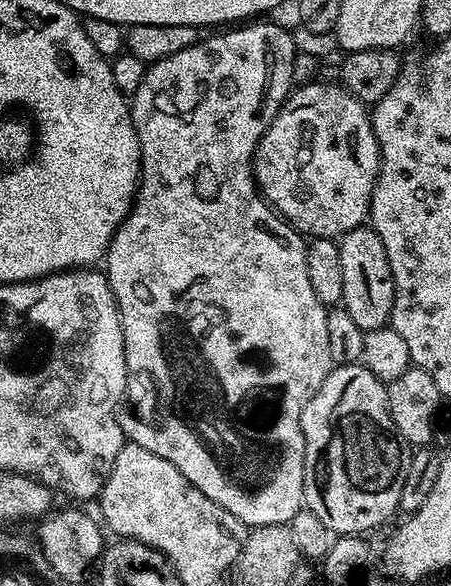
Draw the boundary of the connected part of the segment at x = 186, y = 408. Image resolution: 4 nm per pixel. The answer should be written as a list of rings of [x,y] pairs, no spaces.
[[[269,20],[238,25],[230,29],[233,30],[230,34],[217,34],[214,38],[213,35],[207,36],[191,48],[183,48],[183,52],[175,52],[175,56],[167,56],[146,69],[139,92],[131,96],[133,123],[141,149],[141,180],[129,215],[123,224],[119,224],[103,259],[104,273],[121,313],[125,345],[127,401],[119,414],[122,432],[128,441],[139,444],[139,448],[147,448],[147,452],[155,452],[155,456],[163,456],[163,460],[175,464],[175,468],[179,468],[179,472],[183,472],[183,476],[187,476],[203,496],[227,508],[231,516],[249,528],[286,525],[295,512],[303,509],[305,437],[301,427],[301,409],[309,403],[313,391],[323,384],[335,365],[331,343],[327,340],[327,308],[315,296],[311,280],[307,277],[306,239],[261,197],[257,181],[253,178],[253,154],[259,140],[294,89],[293,61],[298,51],[288,29],[285,31],[283,27],[265,21]]]

